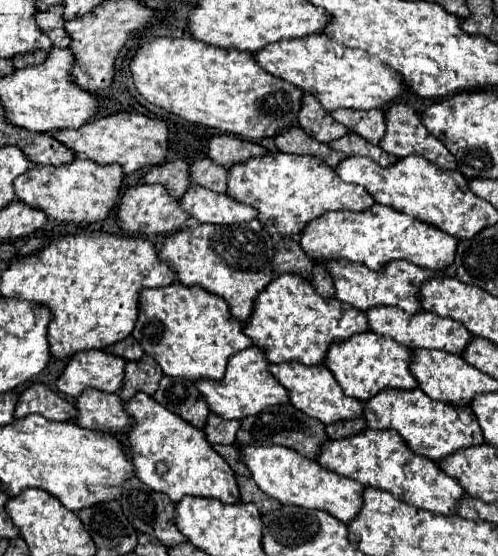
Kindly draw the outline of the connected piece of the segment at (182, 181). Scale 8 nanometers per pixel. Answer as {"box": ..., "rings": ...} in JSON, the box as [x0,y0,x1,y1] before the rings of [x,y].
{"box":[144,160,192,198],"rings":[[[174,160],[174,162],[154,166],[144,176],[144,182],[148,182],[148,184],[156,184],[156,182],[164,184],[170,190],[170,194],[174,194],[174,198],[182,198],[184,192],[192,184],[190,166],[184,160]]]}

